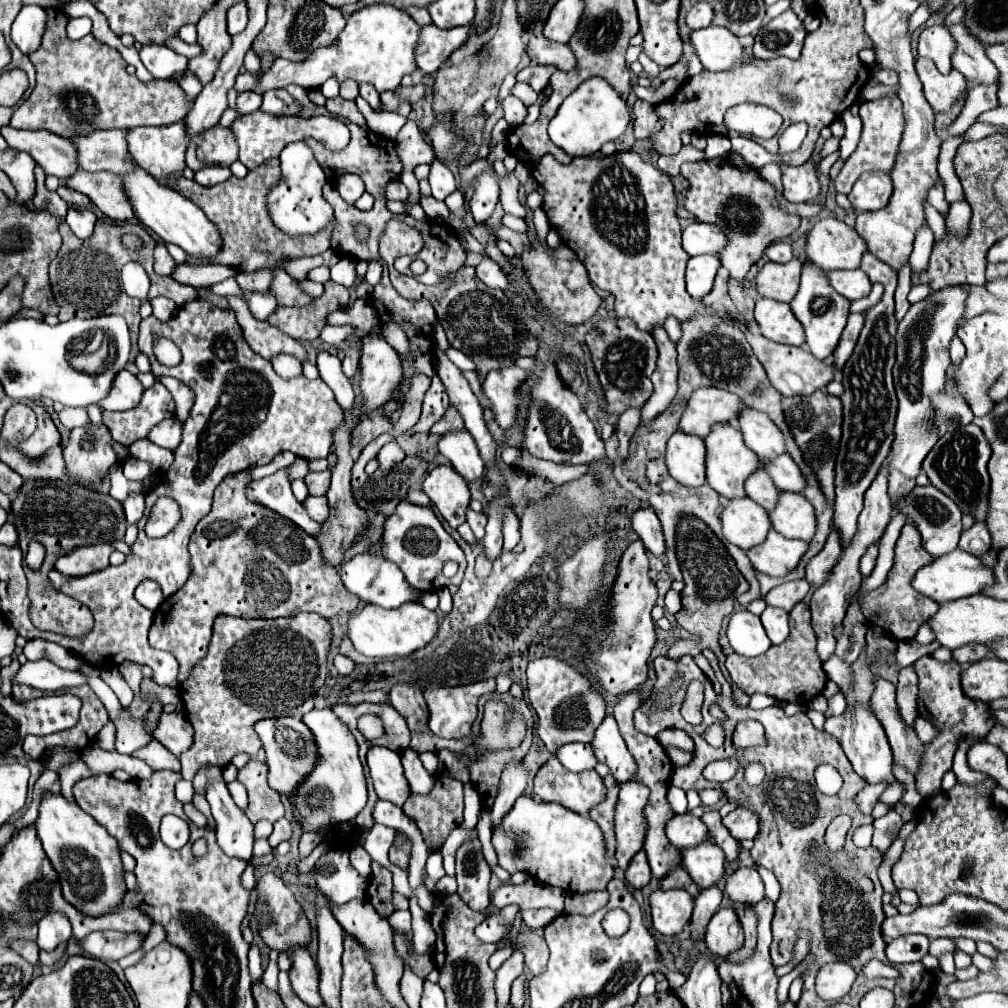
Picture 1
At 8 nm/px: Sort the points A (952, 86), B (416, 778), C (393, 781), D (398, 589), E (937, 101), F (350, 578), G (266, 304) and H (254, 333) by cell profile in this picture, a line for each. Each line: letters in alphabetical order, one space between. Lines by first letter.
A E
B
C
D F
G
H

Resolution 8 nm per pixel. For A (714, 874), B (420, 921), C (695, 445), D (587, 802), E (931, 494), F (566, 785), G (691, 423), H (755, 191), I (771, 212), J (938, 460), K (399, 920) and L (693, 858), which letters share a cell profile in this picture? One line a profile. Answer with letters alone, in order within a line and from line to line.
A L
B
C
D F
E
G
H I
J
K

